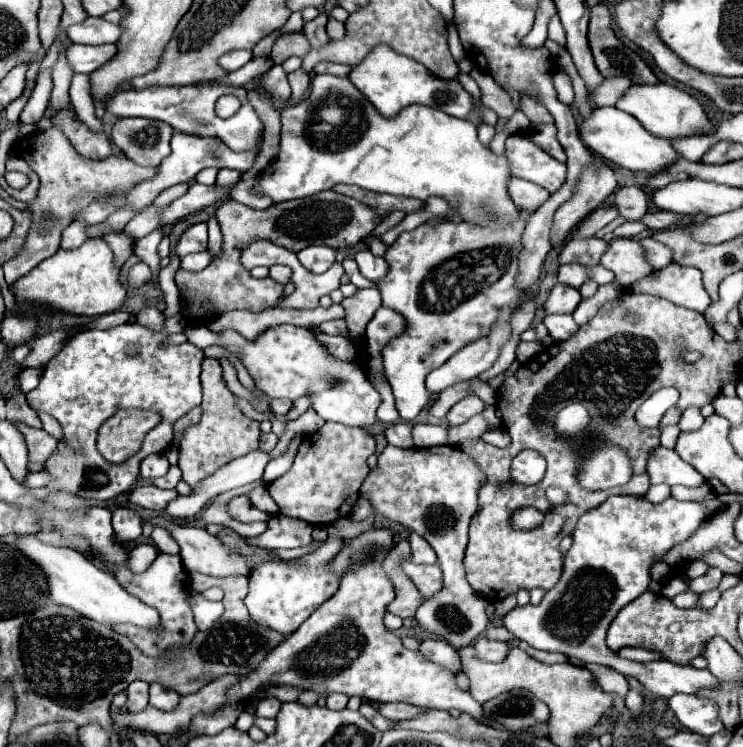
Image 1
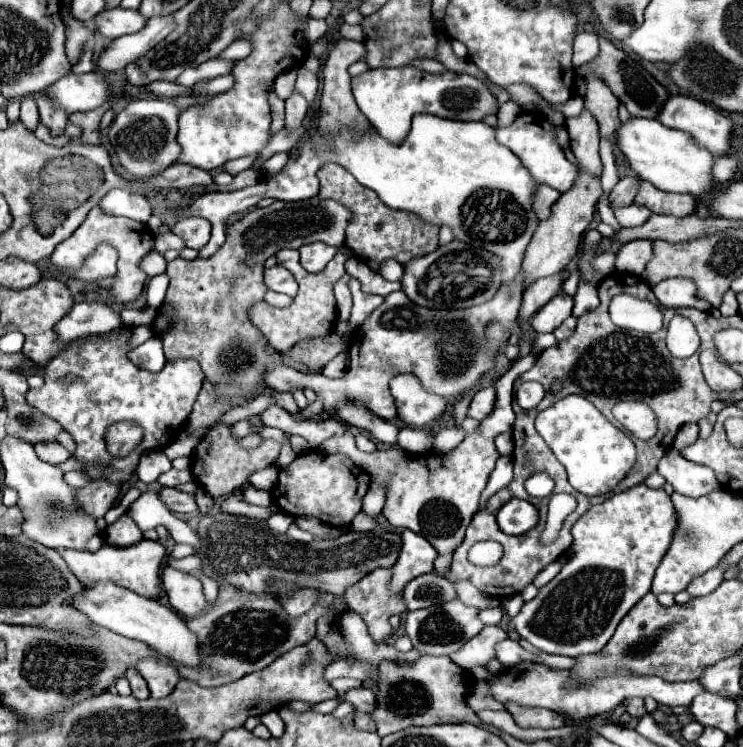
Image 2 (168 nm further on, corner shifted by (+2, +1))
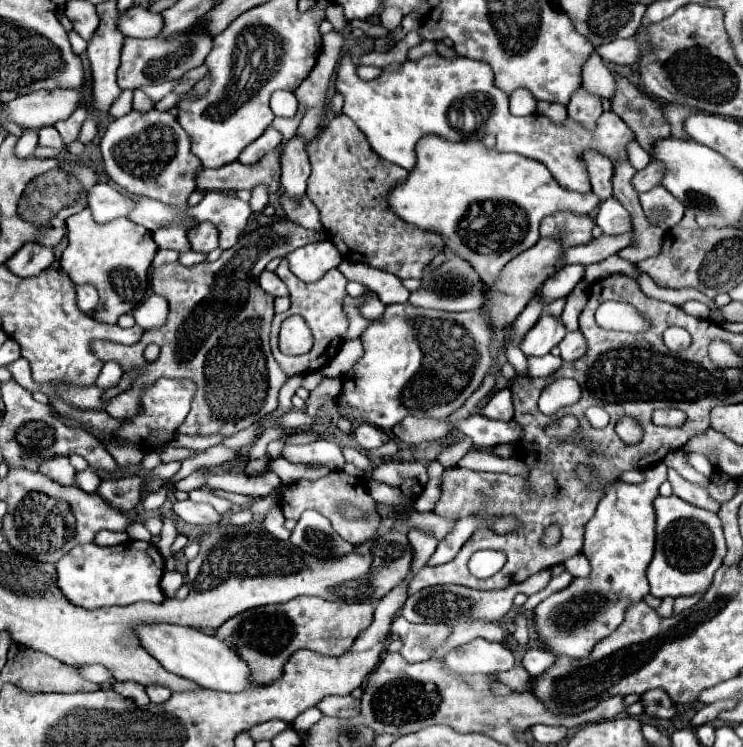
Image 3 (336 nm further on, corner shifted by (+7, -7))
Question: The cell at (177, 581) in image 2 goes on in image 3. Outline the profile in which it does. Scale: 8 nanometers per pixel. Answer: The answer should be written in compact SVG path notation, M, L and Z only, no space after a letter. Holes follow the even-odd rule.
M166 572L164 574L164 580L162 580L162 588L164 588L164 594L168 598L172 598L176 594L176 590L182 586L182 574L180 572Z

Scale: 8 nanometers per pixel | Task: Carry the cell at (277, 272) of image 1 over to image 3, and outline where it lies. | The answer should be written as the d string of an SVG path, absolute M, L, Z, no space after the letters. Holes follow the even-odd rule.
M264 270L264 272L260 274L260 286L264 288L264 292L268 292L268 294L272 294L272 296L288 296L286 284L284 284L274 272Z

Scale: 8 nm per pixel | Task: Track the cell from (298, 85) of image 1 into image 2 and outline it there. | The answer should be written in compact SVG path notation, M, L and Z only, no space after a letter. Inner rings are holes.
M293 90L293 94L285 100L285 126L287 128L299 128L305 120L305 116L309 114L309 104L307 100L297 92Z

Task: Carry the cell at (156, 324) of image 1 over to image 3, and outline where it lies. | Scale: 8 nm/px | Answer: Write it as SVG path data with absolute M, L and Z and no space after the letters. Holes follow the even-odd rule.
M106 362L104 368L102 368L102 372L100 372L100 376L98 376L98 380L96 380L96 386L98 386L100 390L108 390L108 388L118 386L120 378L122 378L120 364L116 364L116 362Z

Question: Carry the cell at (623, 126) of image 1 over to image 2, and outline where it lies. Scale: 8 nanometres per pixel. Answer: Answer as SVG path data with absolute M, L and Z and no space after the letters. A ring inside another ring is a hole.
M629 118L615 132L615 144L627 158L629 168L641 178L665 192L689 192L693 196L707 194L717 188L711 176L713 154L697 146L687 132L665 128L655 118Z

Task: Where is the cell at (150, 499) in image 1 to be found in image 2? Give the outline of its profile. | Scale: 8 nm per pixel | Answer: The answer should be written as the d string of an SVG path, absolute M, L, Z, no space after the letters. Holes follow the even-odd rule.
M161 488L159 498L171 512L195 512L197 510L195 498L177 488Z

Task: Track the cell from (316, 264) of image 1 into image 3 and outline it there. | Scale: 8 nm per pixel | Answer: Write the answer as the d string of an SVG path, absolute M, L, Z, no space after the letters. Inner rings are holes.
M312 242L308 246L296 248L294 252L290 252L286 256L290 270L304 282L312 282L312 280L320 280L320 276L324 276L324 272L336 268L344 258L340 256L338 248L330 242Z

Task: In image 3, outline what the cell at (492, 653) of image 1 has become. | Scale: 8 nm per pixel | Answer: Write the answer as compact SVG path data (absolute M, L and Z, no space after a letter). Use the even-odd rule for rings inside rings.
M532 648L526 652L524 656L524 668L530 672L530 676L538 676L540 672L544 672L544 668L552 666L552 652L548 652L546 648Z

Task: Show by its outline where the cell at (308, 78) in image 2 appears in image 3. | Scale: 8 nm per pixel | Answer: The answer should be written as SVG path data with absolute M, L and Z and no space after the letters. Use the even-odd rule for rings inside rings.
M298 108L298 116L294 116L292 120L276 120L276 124L272 122L272 126L284 136L284 140L290 140L296 134L296 124L300 124L300 112L304 112L304 108Z

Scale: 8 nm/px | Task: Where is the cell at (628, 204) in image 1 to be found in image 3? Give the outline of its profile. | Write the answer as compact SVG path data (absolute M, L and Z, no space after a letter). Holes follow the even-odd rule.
M656 186L640 194L640 204L646 218L664 230L674 228L684 216L684 204L676 200L664 186Z

